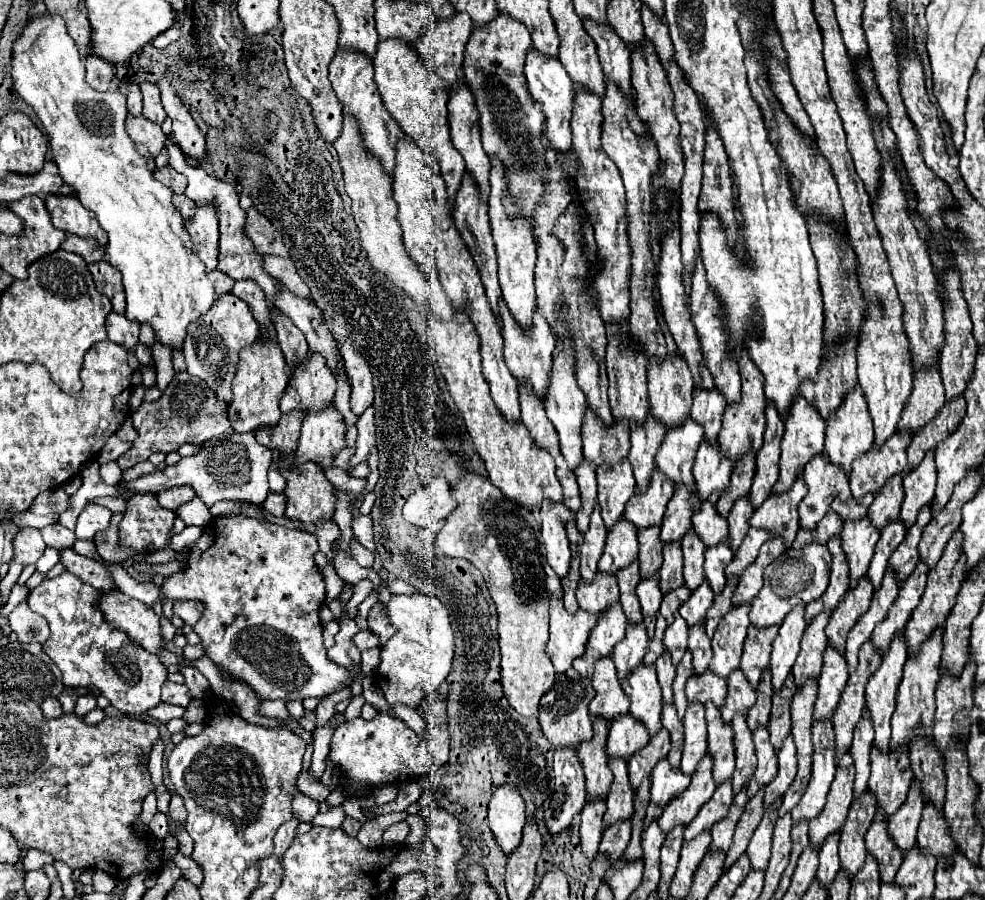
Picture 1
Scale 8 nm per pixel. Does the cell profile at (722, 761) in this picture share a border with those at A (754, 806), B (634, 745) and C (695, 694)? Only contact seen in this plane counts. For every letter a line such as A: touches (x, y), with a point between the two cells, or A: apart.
A: apart
B: apart
C: touches (712, 702)

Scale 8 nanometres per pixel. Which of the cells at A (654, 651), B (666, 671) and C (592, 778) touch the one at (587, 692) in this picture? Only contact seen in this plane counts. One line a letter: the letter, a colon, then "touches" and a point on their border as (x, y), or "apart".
A: apart
B: apart
C: touches (592, 735)

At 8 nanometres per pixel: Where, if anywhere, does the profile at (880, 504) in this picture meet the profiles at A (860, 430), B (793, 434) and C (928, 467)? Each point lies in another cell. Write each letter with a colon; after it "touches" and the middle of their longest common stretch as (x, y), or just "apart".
A: apart
B: apart
C: touches (903, 491)

